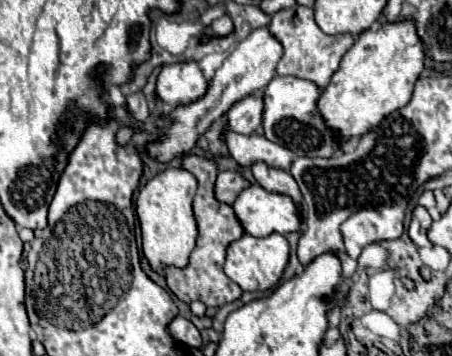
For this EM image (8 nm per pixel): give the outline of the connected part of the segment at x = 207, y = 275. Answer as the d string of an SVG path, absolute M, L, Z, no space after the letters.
M186 155L184 169L188 169L196 179L198 179L198 191L194 197L194 219L198 225L198 239L196 239L196 247L190 255L190 263L184 269L178 267L166 267L164 269L164 277L168 283L168 289L184 303L192 303L192 301L202 301L206 307L210 309L218 309L224 303L230 303L234 299L242 297L242 289L228 279L228 275L224 273L224 261L226 261L226 247L230 247L230 243L234 239L240 239L244 235L234 209L230 205L218 203L214 199L214 181L216 181L216 165L204 157L198 155Z

